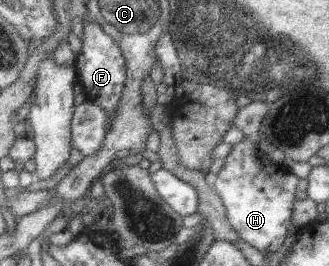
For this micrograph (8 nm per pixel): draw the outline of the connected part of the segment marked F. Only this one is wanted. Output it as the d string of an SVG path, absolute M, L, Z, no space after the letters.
M84 23L80 51L75 55L74 68L84 99L107 111L106 128L110 125L115 105L126 81L125 59L118 44L97 23Z

